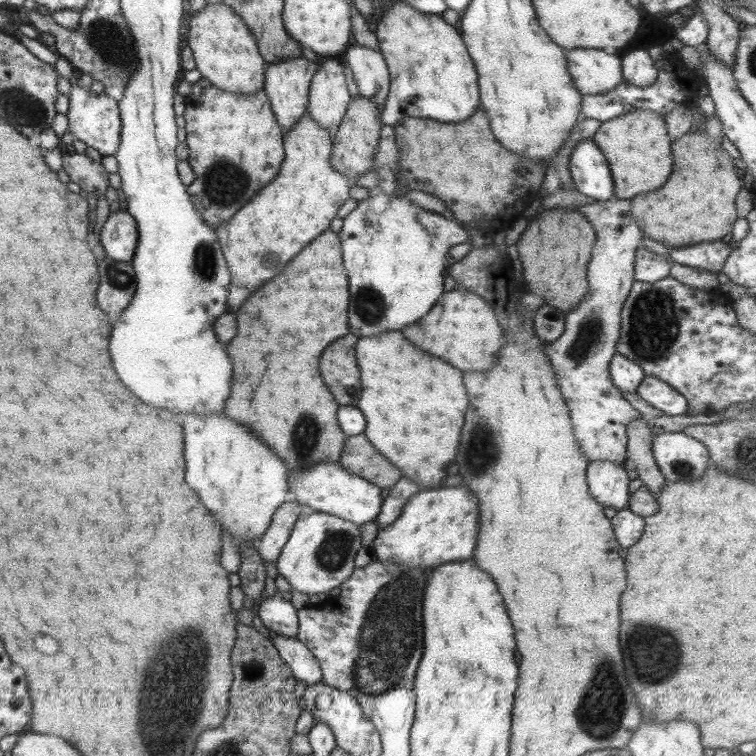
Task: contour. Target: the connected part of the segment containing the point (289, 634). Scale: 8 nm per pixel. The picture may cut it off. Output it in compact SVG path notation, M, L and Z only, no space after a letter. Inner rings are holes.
M277 591L271 597L261 598L257 610L255 610L262 624L271 632L285 636L285 638L296 638L298 632L298 616L296 609L289 600L281 598Z

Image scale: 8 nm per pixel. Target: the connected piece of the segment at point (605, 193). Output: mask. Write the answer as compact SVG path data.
M591 137L579 141L569 156L568 171L573 188L598 201L612 199L613 179L595 141Z

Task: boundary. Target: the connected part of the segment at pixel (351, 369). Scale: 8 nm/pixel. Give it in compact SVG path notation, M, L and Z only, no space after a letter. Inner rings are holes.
M347 334L331 342L321 358L319 358L319 372L339 405L356 406L358 393L361 392L354 346L357 338Z

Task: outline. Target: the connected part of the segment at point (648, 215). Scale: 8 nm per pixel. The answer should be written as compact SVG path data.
M712 114L699 121L699 124L700 127L695 132L687 132L681 135L681 138L671 141L672 166L661 188L649 194L637 194L630 199L631 216L637 223L639 231L645 238L659 242L667 246L667 249L721 240L730 234L733 222L738 217L734 200L736 194L743 188L742 181L735 175L733 158L721 146L721 139L724 136L721 123L717 116Z

